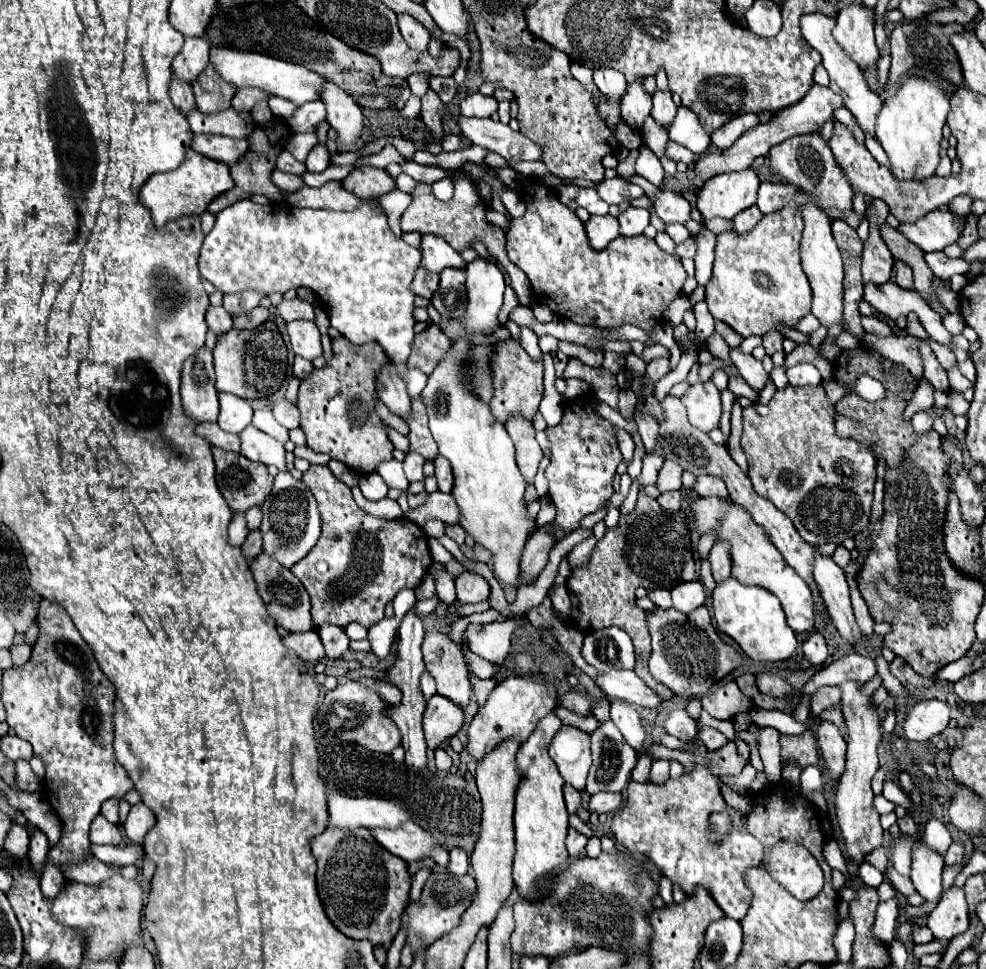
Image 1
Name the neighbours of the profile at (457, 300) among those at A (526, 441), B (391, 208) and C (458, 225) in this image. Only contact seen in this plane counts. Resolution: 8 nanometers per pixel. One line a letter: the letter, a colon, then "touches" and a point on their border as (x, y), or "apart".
A: apart
B: apart
C: apart

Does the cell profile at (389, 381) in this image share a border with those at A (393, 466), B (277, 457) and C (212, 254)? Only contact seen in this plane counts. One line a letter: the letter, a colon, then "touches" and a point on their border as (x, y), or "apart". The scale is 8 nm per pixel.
A: apart
B: apart
C: touches (401, 375)

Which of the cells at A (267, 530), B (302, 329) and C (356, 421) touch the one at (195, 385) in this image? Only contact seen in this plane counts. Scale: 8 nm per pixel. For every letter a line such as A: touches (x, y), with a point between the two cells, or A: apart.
A: apart
B: apart
C: apart

